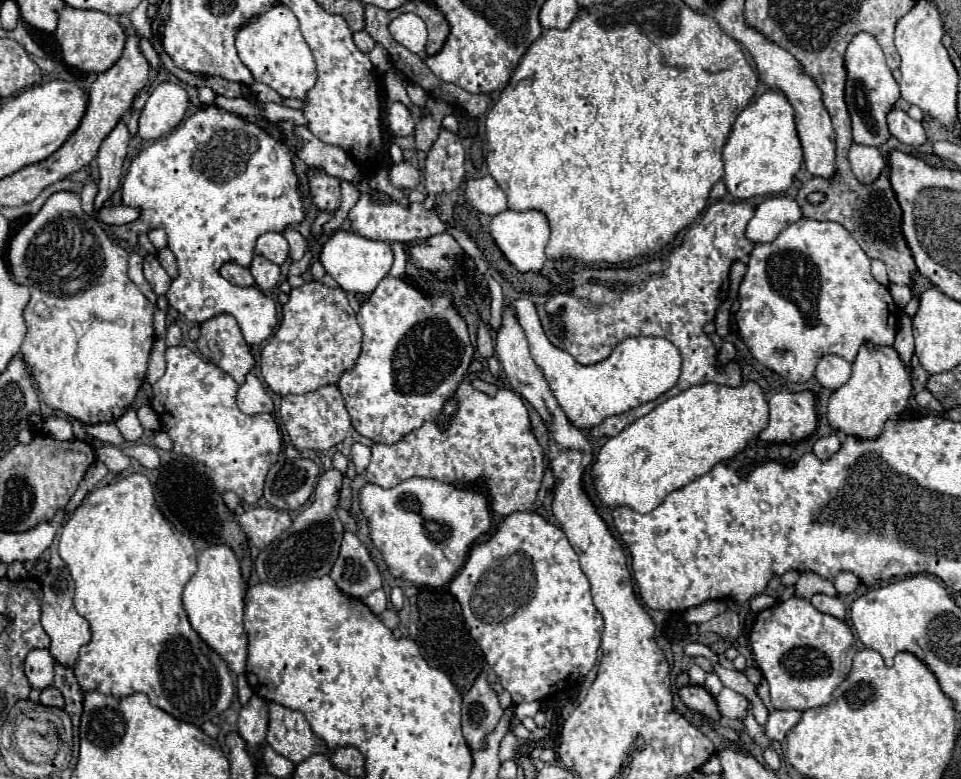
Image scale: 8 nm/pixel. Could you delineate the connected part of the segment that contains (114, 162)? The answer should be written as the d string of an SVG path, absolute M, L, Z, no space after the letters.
M120 121L114 131L102 141L100 151L98 151L98 169L100 169L100 181L98 181L98 195L96 195L96 213L100 213L100 209L104 207L104 203L108 199L112 199L114 191L120 185L120 173L122 173L122 165L126 159L126 147L128 147L130 135L128 129L124 125L124 121Z

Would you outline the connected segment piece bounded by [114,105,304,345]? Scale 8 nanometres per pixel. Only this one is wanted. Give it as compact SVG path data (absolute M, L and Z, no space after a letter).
M208 105L208 107L200 109L200 111L196 111L192 117L188 117L188 119L186 119L180 127L176 127L172 133L168 133L166 137L158 139L154 145L146 147L146 149L132 161L132 165L130 165L130 169L128 169L128 173L126 173L124 185L122 185L122 203L124 203L124 205L130 205L130 207L142 209L142 215L140 215L138 221L134 221L134 223L130 223L130 225L114 227L114 233L116 233L118 237L126 239L128 243L136 245L136 235L138 235L138 233L146 233L146 231L152 229L152 227L164 227L164 231L166 231L166 235L168 235L168 247L170 247L170 251L176 255L176 261L178 261L178 277L172 281L172 285L170 285L170 289L168 289L168 293L166 293L170 307L174 307L174 309L176 309L178 313L182 313L186 319L198 321L198 323L202 323L202 321L206 321L206 319L210 319L210 317L214 317L214 315L218 315L218 313L230 313L230 315L236 317L236 321L238 321L238 325L240 325L240 331L242 331L242 335L244 335L244 339L246 339L248 345L262 343L264 339L268 339L268 337L274 333L274 329L276 329L276 325L278 325L276 303L274 303L274 299L270 299L270 297L258 291L258 288L254 286L236 287L236 285L228 283L226 279L220 277L218 269L220 269L220 265L226 263L226 261L238 263L238 265L242 265L242 267L244 267L244 265L250 265L250 261L252 261L252 257L254 257L254 243L256 243L256 239L258 239L262 233L266 233L266 231L284 231L288 225L294 225L294 223L302 223L302 221L304 221L302 189L300 189L300 181L298 181L298 175L294 173L294 163L292 163L292 159L300 153L300 137L296 137L294 129L296 129L296 123L290 123L290 121L286 121L286 125L282 123L282 139L278 141L278 139L274 139L270 133L258 131L258 125L254 125L254 123L250 123L250 121L246 123L240 115L222 111L218 105Z

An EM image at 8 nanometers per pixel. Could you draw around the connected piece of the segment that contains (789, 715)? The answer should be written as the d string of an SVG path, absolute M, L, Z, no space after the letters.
M774 711L768 717L766 727L766 735L770 741L784 741L788 731L800 721L802 713L800 711Z

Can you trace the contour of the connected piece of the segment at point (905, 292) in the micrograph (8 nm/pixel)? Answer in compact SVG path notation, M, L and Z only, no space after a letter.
M890 285L888 289L890 289L892 299L896 301L896 305L898 305L900 309L904 309L906 303L912 299L912 291L910 291L910 287L906 287L906 285Z

